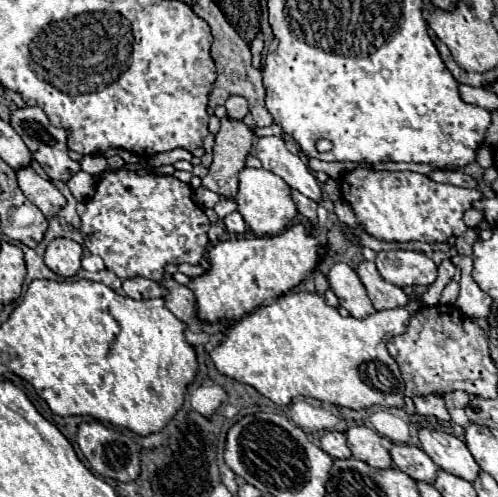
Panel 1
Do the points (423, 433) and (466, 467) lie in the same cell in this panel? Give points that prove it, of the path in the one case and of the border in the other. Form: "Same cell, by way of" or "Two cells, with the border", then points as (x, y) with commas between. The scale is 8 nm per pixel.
Same cell, by way of (451, 461)

